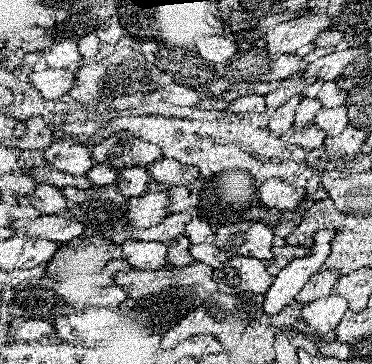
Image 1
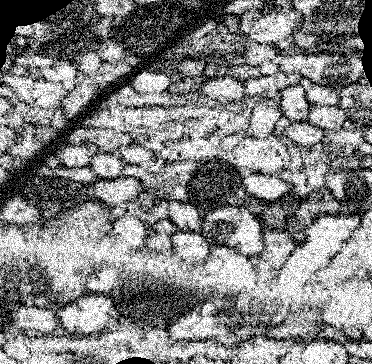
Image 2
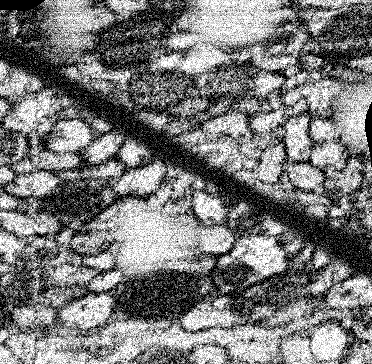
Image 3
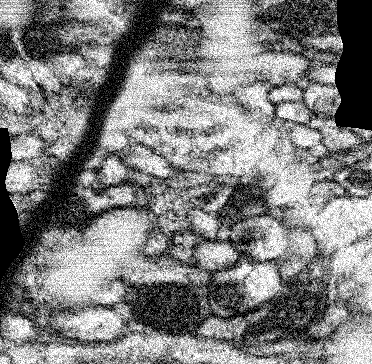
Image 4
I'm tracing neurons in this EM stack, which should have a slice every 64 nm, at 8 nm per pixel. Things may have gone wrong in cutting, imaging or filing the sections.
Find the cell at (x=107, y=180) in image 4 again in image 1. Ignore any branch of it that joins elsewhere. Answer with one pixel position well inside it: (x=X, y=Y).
(x=132, y=182)

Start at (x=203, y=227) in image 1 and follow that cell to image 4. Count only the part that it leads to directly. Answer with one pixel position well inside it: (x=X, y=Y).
(x=204, y=226)

